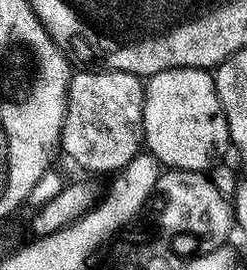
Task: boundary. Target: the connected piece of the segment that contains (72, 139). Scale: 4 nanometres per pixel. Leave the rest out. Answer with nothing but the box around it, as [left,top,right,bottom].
[60,70,145,174]

